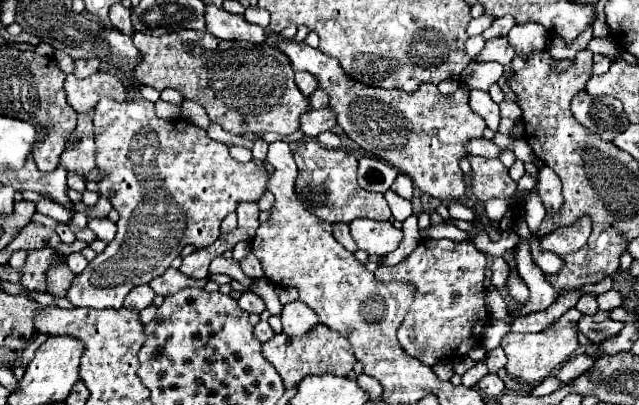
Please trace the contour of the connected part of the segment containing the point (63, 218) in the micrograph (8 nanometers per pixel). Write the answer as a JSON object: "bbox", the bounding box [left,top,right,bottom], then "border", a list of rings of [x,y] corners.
{"bbox":[22,191,72,224],"border":[[[24,191],[22,198],[34,202],[38,212],[42,212],[42,214],[46,214],[46,216],[52,216],[52,218],[56,218],[58,222],[68,224],[68,222],[72,220],[72,214],[66,212],[64,206],[60,206],[60,204],[56,204],[56,202],[52,202],[52,200],[46,200],[46,198],[42,198],[40,194],[36,194],[36,192]]]}

